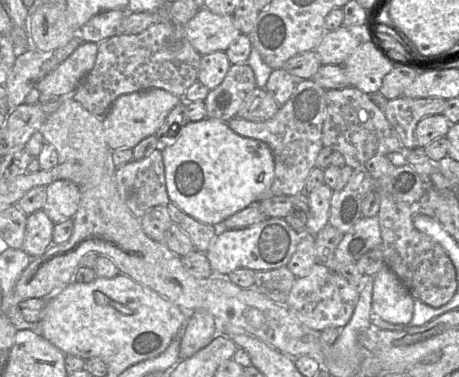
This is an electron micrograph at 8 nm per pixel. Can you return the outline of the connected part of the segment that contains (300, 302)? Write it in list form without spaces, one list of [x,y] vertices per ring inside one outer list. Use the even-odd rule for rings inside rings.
[[[317,263],[305,277],[296,279],[286,307],[307,327],[323,331],[326,328],[343,328],[349,321],[357,305],[360,292],[344,277],[326,264]]]

